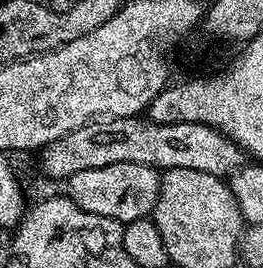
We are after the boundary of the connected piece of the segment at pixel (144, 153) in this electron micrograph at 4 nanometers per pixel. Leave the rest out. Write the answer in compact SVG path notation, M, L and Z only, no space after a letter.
M147 117L93 121L69 131L43 148L40 167L48 179L66 181L82 169L102 169L102 165L137 163L155 167L161 172L170 169L198 169L221 177L231 176L245 166L246 153L230 137L218 129L201 123L153 123Z

